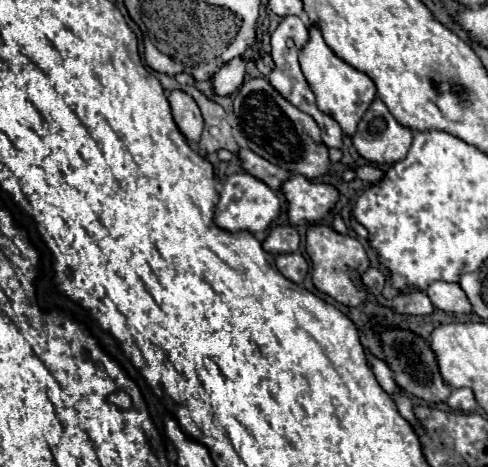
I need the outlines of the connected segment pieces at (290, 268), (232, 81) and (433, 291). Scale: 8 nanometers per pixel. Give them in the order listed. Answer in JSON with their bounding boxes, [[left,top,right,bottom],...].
[[276,252,308,284],[212,58,246,96],[428,282,472,314]]

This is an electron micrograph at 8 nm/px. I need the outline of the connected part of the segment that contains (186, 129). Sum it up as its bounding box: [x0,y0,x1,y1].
[168,90,204,142]

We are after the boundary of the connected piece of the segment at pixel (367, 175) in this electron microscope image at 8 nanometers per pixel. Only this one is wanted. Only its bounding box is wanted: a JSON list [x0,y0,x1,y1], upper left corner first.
[356,166,382,184]

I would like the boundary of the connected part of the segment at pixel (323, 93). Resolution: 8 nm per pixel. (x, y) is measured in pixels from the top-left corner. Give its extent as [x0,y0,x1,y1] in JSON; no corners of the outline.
[300,26,376,138]

